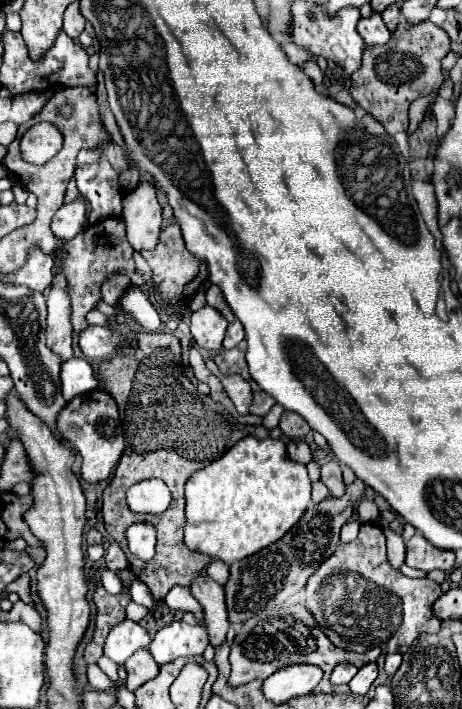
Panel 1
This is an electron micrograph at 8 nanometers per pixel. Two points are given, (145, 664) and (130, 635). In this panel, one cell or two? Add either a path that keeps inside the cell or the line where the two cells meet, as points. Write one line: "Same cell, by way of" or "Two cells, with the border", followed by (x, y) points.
Two cells, with the border (124, 665), (126, 663), (126, 660), (128, 660), (128, 658), (131, 658), (138, 650), (148, 647)

